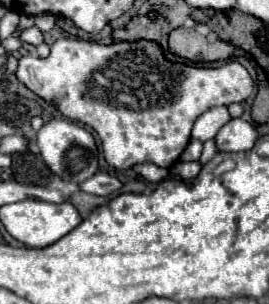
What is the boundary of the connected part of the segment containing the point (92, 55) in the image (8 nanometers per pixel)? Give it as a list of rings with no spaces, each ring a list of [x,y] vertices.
[[[61,38],[51,46],[49,58],[23,56],[19,60],[17,78],[31,92],[47,102],[53,102],[63,116],[95,130],[101,138],[105,160],[117,170],[129,170],[133,164],[141,162],[153,162],[161,168],[171,168],[189,142],[193,122],[205,110],[229,106],[233,102],[245,102],[253,92],[253,80],[239,62],[227,62],[219,66],[219,70],[173,64],[163,56],[159,44],[147,40],[101,46],[85,40]]]

